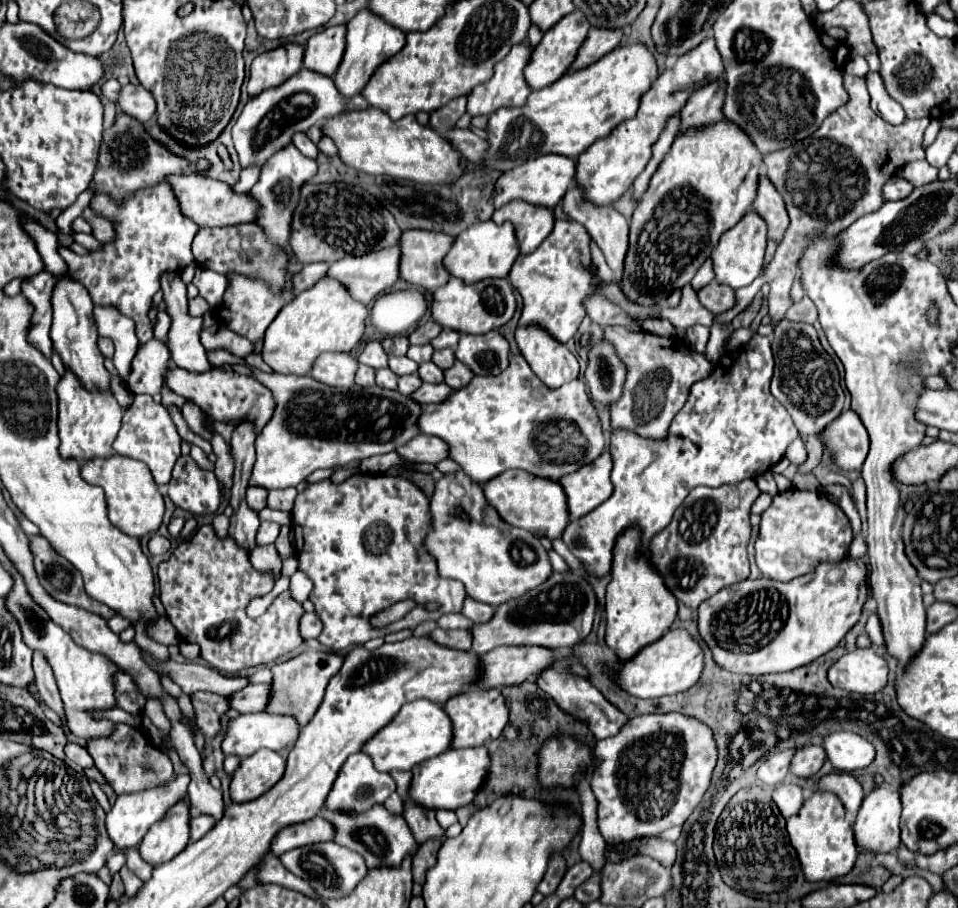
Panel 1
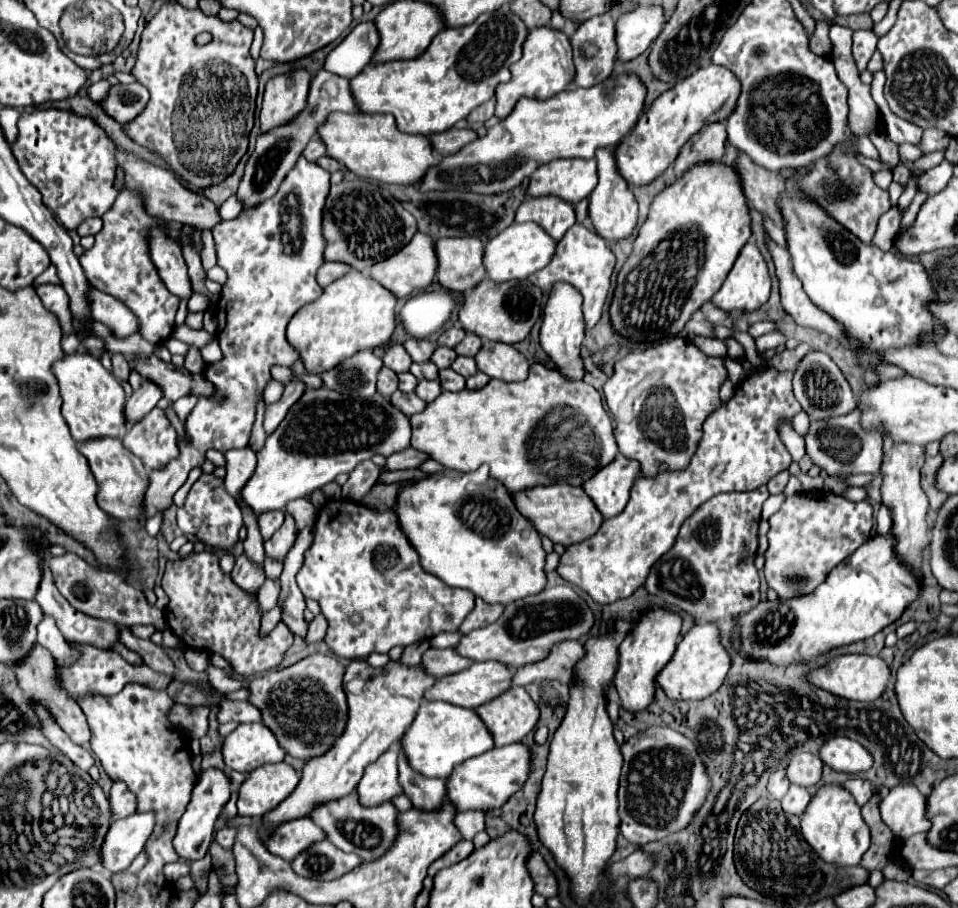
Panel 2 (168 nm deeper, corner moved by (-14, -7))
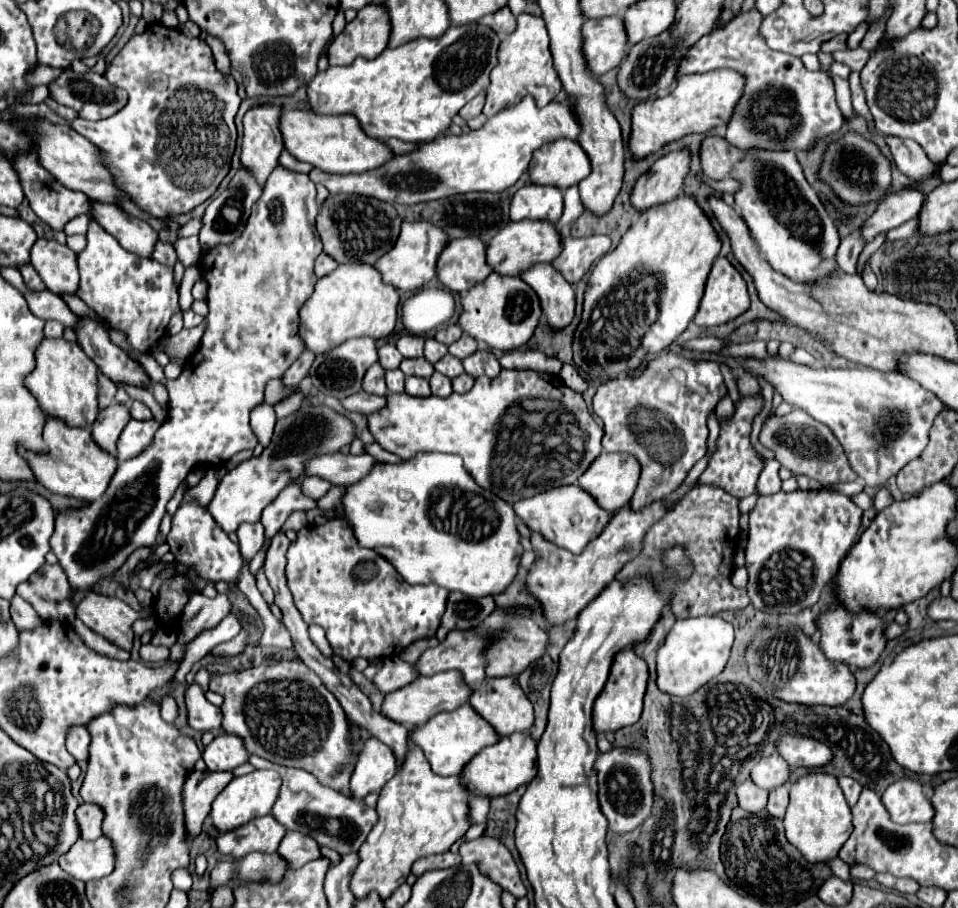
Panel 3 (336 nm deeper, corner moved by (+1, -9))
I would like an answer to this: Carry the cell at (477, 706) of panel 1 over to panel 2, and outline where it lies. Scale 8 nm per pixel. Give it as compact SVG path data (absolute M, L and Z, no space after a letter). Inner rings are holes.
M513 686L499 698L475 708L495 738L495 746L521 742L539 720L539 706L521 686Z

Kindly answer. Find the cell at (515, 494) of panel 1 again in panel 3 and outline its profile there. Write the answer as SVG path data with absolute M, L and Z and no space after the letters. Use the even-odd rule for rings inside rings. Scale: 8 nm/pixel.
M560 486L556 490L524 498L514 504L514 512L532 532L538 532L544 540L560 548L566 548L574 554L580 554L580 550L592 538L596 538L600 530L604 530L610 518L610 514L600 510L600 506L596 506L596 500L588 492L580 490L580 486Z

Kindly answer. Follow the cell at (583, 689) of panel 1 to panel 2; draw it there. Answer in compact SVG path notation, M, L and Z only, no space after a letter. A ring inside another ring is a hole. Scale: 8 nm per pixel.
M567 640L563 644L559 644L559 648L551 650L551 656L545 656L543 660L535 662L535 664L527 664L519 670L515 670L513 674L513 684L515 686L525 686L531 684L535 680L543 680L543 678L553 678L553 680L561 680L563 684L571 686L571 670L575 666L575 662L579 658L583 658L583 646L577 640Z

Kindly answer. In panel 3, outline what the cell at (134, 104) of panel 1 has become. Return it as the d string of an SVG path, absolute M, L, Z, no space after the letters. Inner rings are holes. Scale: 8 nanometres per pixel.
M64 70L62 76L50 84L52 98L70 106L86 120L104 120L122 110L128 102L126 90L112 86L100 74L76 74Z

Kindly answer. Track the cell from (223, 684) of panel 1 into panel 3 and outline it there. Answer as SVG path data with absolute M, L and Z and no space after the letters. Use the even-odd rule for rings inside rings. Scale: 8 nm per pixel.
M88 592L84 600L78 604L76 616L96 634L104 636L108 642L122 650L132 650L134 634L132 634L132 622L150 618L148 610L134 610L126 602L104 596L98 592Z

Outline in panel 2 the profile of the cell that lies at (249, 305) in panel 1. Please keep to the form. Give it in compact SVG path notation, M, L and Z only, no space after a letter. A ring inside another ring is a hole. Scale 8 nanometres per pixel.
M301 156L271 200L265 200L233 220L219 222L213 228L217 264L227 272L227 282L223 284L215 308L219 318L217 342L223 358L215 364L207 364L203 372L205 380L213 384L215 394L199 398L187 416L187 440L179 438L179 456L169 460L161 470L149 472L143 514L137 518L141 526L157 512L171 508L173 494L185 484L189 472L205 462L209 448L225 454L231 448L245 448L249 444L257 402L271 380L271 366L293 366L299 360L299 352L287 342L285 330L291 316L323 292L315 274L325 262L323 252L327 244L321 222L327 192L329 172ZM287 198L293 198L293 214L287 214Z

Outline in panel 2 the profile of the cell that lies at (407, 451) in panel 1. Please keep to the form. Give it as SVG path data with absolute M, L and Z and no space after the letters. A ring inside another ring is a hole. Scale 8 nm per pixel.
M405 448L403 452L395 452L395 456L387 456L385 470L403 470L403 468L417 468L427 460L423 452L415 448Z

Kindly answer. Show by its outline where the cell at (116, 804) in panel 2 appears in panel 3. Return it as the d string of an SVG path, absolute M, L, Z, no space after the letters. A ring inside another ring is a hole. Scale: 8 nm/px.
M82 802L76 810L78 824L80 824L80 838L82 840L96 840L102 834L104 810L98 804Z

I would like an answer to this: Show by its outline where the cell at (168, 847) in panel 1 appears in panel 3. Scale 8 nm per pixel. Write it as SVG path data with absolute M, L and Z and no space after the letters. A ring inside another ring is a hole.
M194 770L182 790L182 800L184 800L184 826L188 840L194 840L202 832L202 822L210 814L210 806L214 798L224 790L224 786L232 780L232 772L198 772Z

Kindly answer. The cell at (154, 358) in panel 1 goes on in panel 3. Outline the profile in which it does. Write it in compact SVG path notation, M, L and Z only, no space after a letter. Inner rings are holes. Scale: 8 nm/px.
M112 404L100 410L92 426L92 436L96 444L100 444L104 450L110 450L110 454L116 454L116 440L122 434L124 426L130 422L130 418L130 408L126 404Z

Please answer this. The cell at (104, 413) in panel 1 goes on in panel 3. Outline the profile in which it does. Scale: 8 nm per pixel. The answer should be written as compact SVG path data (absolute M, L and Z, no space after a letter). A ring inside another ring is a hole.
M44 338L36 348L36 368L28 374L26 386L50 418L58 418L68 426L90 428L98 418L96 374L98 366L84 354L78 344L66 342L64 338Z

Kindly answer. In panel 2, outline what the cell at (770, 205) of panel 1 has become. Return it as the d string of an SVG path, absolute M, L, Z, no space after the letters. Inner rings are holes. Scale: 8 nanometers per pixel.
M737 152L737 158L733 162L737 176L741 180L741 188L747 196L747 200L763 214L771 216L775 224L783 226L783 218L779 208L775 206L777 196L785 190L785 182L777 172L769 172L767 168L761 168L755 164L747 154Z

